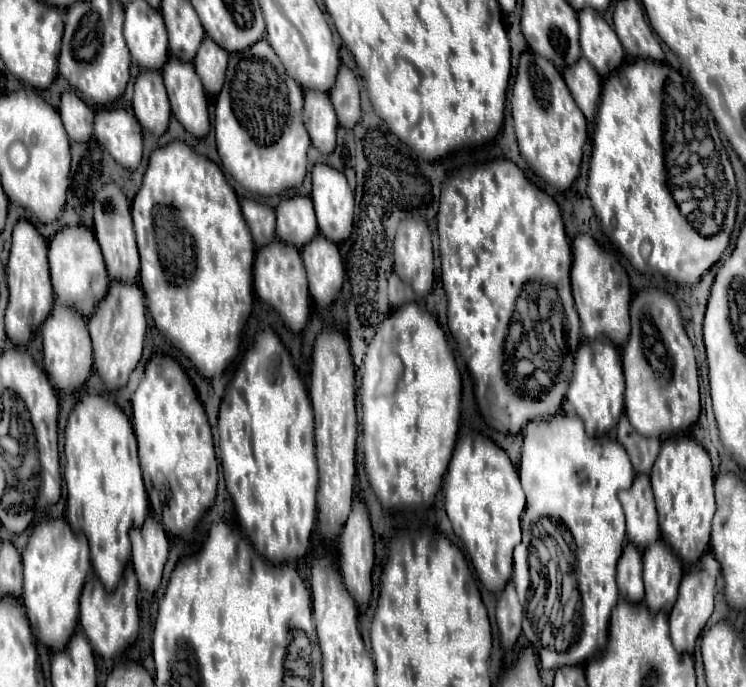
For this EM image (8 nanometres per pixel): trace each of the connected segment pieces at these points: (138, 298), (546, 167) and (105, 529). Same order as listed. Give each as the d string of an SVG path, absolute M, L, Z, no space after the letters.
M111 281L105 297L97 303L95 313L89 319L89 333L93 341L95 367L99 377L105 381L105 387L109 391L123 387L143 353L143 341L147 333L143 289L137 283Z
M525 51L519 61L511 105L519 151L527 165L549 185L569 189L579 175L583 143L587 139L587 121L571 97L559 69L539 53Z
M91 393L83 397L71 411L67 427L65 427L65 483L67 483L67 521L75 531L83 531L89 539L91 547L91 563L97 577L103 581L105 589L115 589L123 569L131 557L131 541L129 531L143 521L149 513L149 499L141 477L139 457L137 457L137 437L131 425L131 419L123 413L123 409L105 399L101 393Z

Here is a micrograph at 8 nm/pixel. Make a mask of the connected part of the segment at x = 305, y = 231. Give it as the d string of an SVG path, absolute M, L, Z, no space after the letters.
M307 195L285 197L277 209L277 227L275 235L283 237L283 241L291 241L291 245L299 247L303 241L309 241L317 233L317 221L313 211L313 201Z

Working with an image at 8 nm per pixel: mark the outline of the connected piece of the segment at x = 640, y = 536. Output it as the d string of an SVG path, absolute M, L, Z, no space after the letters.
M637 473L631 489L619 497L623 501L625 517L627 517L627 537L639 549L645 549L651 541L659 539L659 523L655 497L651 491L649 475Z

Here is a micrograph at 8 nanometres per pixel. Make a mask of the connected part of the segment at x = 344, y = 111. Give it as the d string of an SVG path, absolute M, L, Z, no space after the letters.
M341 63L341 67L339 67L339 73L337 73L337 79L329 91L329 97L331 97L331 103L335 107L339 123L343 127L353 129L361 117L359 85L357 85L355 73L345 63Z

